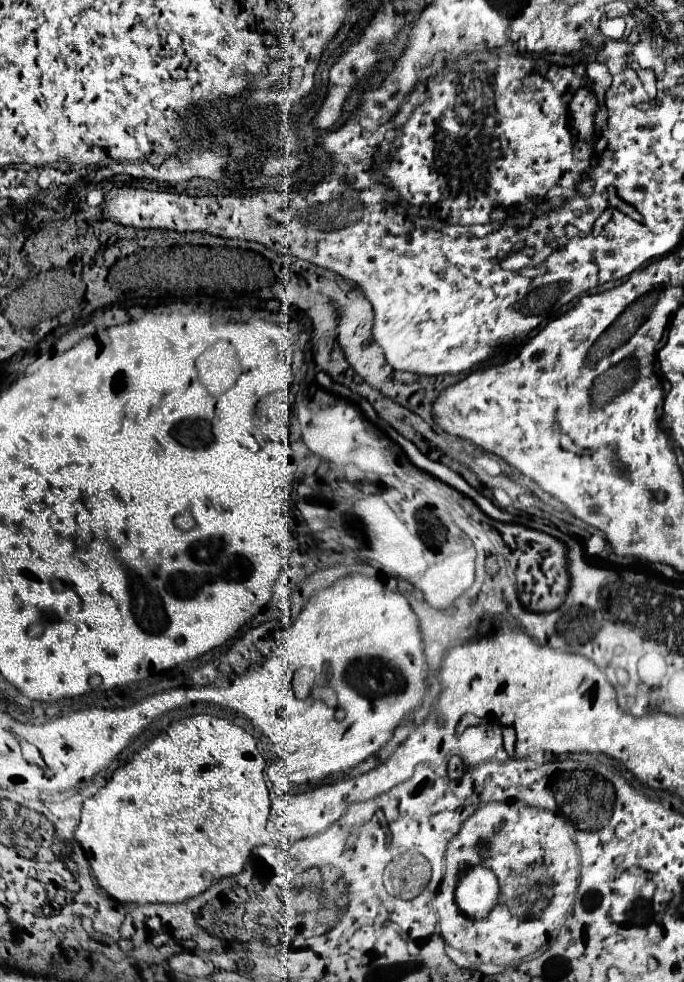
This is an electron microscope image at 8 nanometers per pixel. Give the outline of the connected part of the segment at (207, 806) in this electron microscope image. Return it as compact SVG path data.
M196 715L196 717L180 719L180 721L172 723L170 727L166 727L148 747L144 747L140 753L136 753L132 757L132 761L128 761L124 767L120 767L114 773L114 777L96 795L92 795L90 799L84 801L82 821L76 829L76 839L88 853L88 859L90 859L98 885L118 903L138 903L138 905L142 905L142 903L178 903L178 901L200 895L202 891L206 891L212 883L220 881L222 877L238 875L244 869L252 849L256 845L262 845L264 835L266 835L270 799L268 799L268 787L266 787L264 775L262 775L264 765L266 765L266 761L256 749L256 739L250 733L246 733L244 729L240 729L238 725L230 723L228 719L220 719L214 715Z

